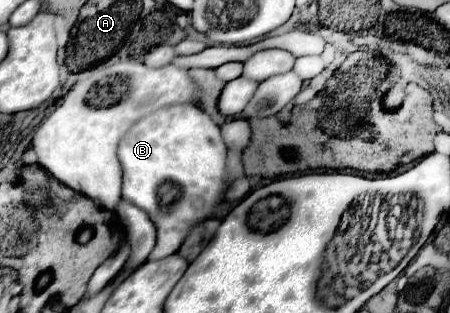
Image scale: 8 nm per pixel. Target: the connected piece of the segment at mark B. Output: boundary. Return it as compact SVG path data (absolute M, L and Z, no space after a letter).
M173 104L143 116L119 142L117 156L123 168L123 200L149 212L151 220L159 228L157 244L149 254L149 260L161 260L175 254L191 228L209 218L213 214L213 208L223 202L223 192L227 186L223 180L227 148L221 138L219 126L207 112L203 112L195 104Z

